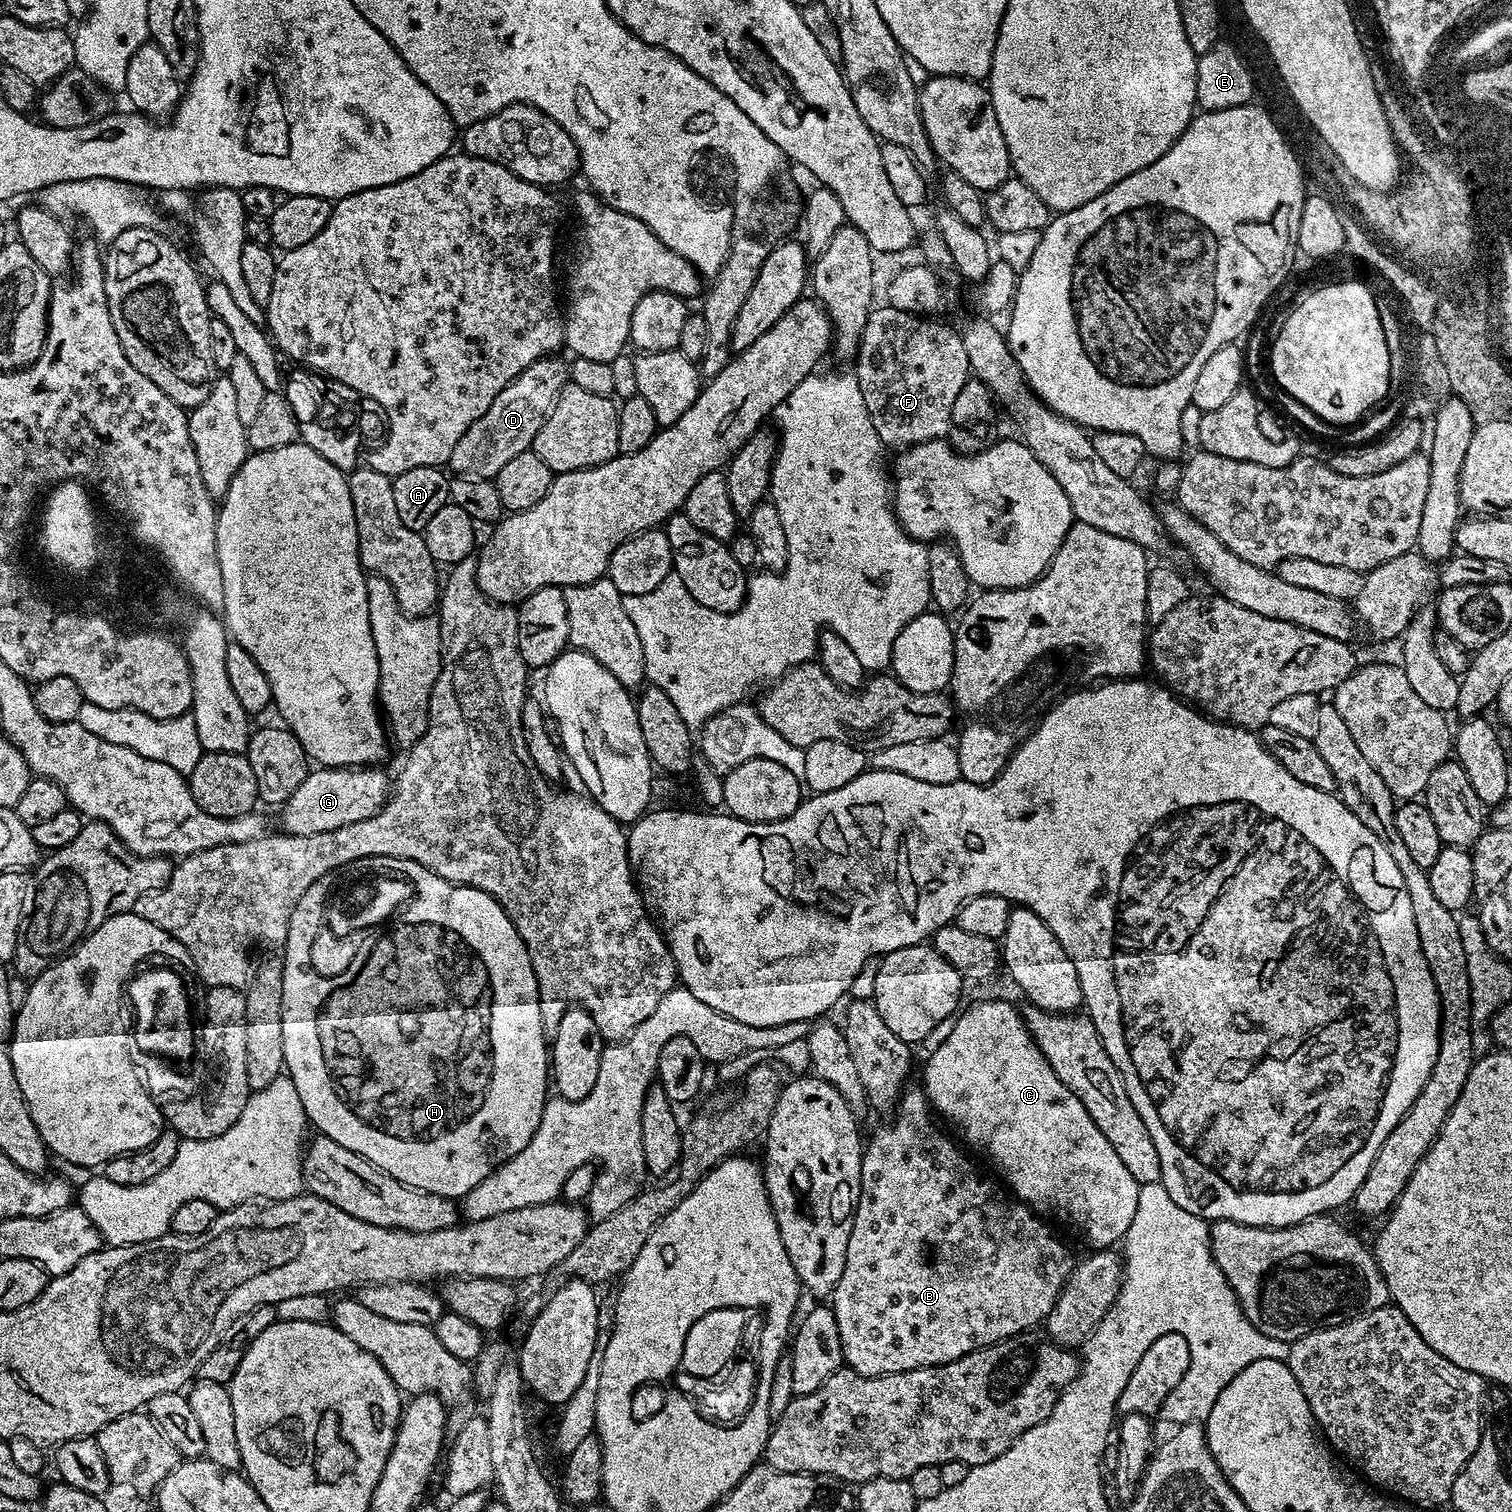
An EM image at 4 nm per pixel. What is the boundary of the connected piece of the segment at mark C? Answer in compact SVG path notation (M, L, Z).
M984 1000L966 1008L956 1016L950 1038L931 1052L924 1064L922 1087L928 1103L964 1135L965 1145L973 1144L992 1159L1007 1191L1033 1212L1045 1218L1057 1216L1069 1220L1084 1231L1093 1249L1108 1250L1119 1245L1138 1210L1141 1185L1134 1174L1114 1154L1114 1146L1106 1142L1106 1134L1094 1126L1094 1118L1086 1114L1086 1106L1050 1070L1050 1062L1038 1050L1018 1008L1016 1012L1015 1006L1004 1000Z

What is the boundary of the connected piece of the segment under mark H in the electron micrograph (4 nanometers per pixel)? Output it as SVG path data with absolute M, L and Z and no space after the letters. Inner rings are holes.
M375 856L374 858L362 858L355 860L353 864L347 864L341 868L335 868L330 874L322 874L306 894L298 902L294 914L288 923L288 939L282 945L284 957L284 981L282 982L282 1042L284 1043L284 1055L296 1061L289 1063L286 1068L290 1077L290 1084L295 1088L298 1098L304 1107L307 1119L311 1127L317 1133L328 1136L334 1142L346 1146L346 1150L354 1150L362 1159L368 1160L375 1168L383 1170L387 1176L392 1176L398 1182L408 1185L409 1188L418 1188L421 1192L438 1194L445 1198L463 1198L467 1196L474 1186L478 1186L494 1169L499 1168L504 1161L514 1158L534 1138L534 1130L538 1130L538 1122L542 1118L544 1101L550 1096L550 1048L546 1043L546 1033L542 1014L540 1013L540 995L538 994L538 982L530 962L528 948L522 942L518 930L510 922L506 910L490 894L486 894L477 888L467 888L464 884L451 884L446 878L434 874L430 869L422 867L413 860L399 860L389 856Z

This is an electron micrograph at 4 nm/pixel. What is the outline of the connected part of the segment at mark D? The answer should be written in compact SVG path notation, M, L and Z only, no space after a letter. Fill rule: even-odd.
M545 356L518 374L518 378L511 380L498 398L494 398L490 410L486 410L486 414L482 414L482 418L458 438L447 462L447 467L453 468L451 471L455 475L472 476L475 480L493 479L510 458L518 458L518 454L531 449L535 435L542 429L550 411L556 407L560 392L570 380L569 365L556 359L560 358Z

